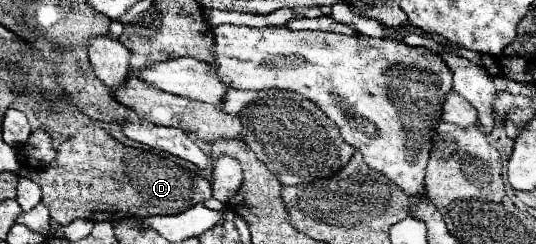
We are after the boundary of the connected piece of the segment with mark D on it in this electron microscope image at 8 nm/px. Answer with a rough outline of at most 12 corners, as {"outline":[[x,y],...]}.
{"outline":[[90,125],[40,185],[50,217],[114,223],[182,213],[210,183],[172,155]]}

